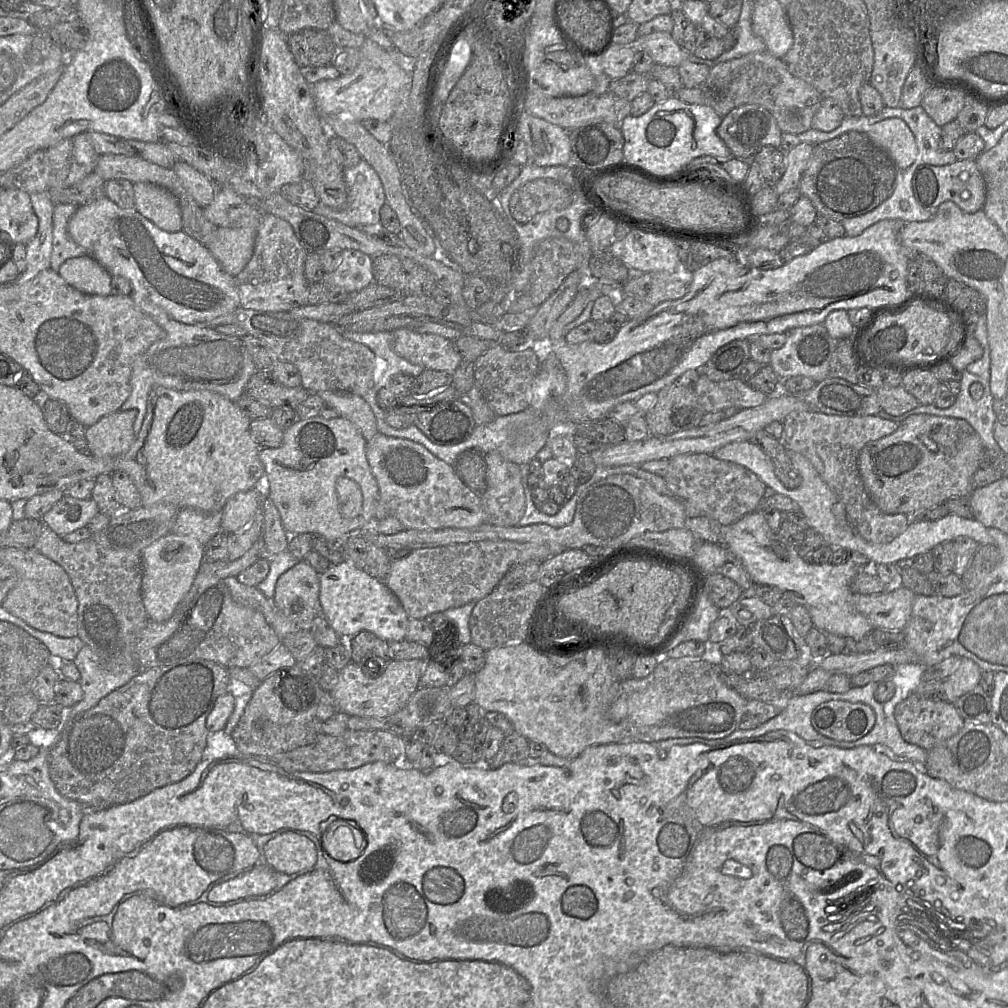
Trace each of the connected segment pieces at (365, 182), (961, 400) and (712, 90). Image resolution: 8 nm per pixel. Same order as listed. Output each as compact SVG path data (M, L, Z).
M363 159L353 167L344 168L348 198L341 207L319 203L313 212L350 227L379 226L380 210L385 193L376 171Z
M967 370L962 371L962 377L960 380L960 392L956 396L956 400L953 405L948 408L938 408L934 404L932 405L919 405L910 411L899 415L893 416L883 410L881 410L877 416L891 420L896 423L901 423L907 417L916 414L930 414L942 417L952 417L966 420L979 434L982 444L985 450L1001 450L997 442L994 439L993 430L994 424L998 421L993 408L994 398L991 394L989 387L989 380L984 379L978 375L972 374Z
M767 51L751 53L740 58L715 64L710 68L709 75L703 83L692 88L682 87L677 93L677 97L687 104L711 107L722 118L739 105L757 104L772 114L782 132L795 135L812 128L814 114L823 99L812 85L792 75L781 59L772 56Z

